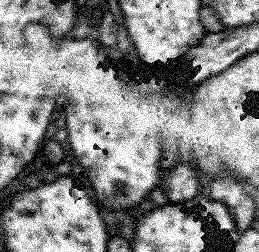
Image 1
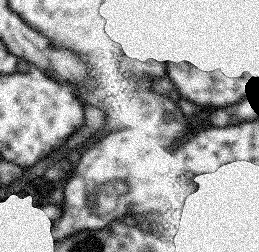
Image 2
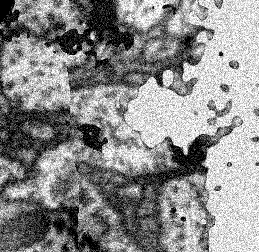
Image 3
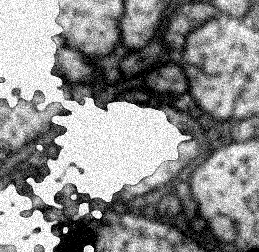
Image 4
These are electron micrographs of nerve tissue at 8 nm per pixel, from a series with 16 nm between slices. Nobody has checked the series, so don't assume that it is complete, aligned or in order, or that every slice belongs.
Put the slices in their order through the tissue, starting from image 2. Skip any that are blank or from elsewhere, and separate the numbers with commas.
2, 4, 1, 3

